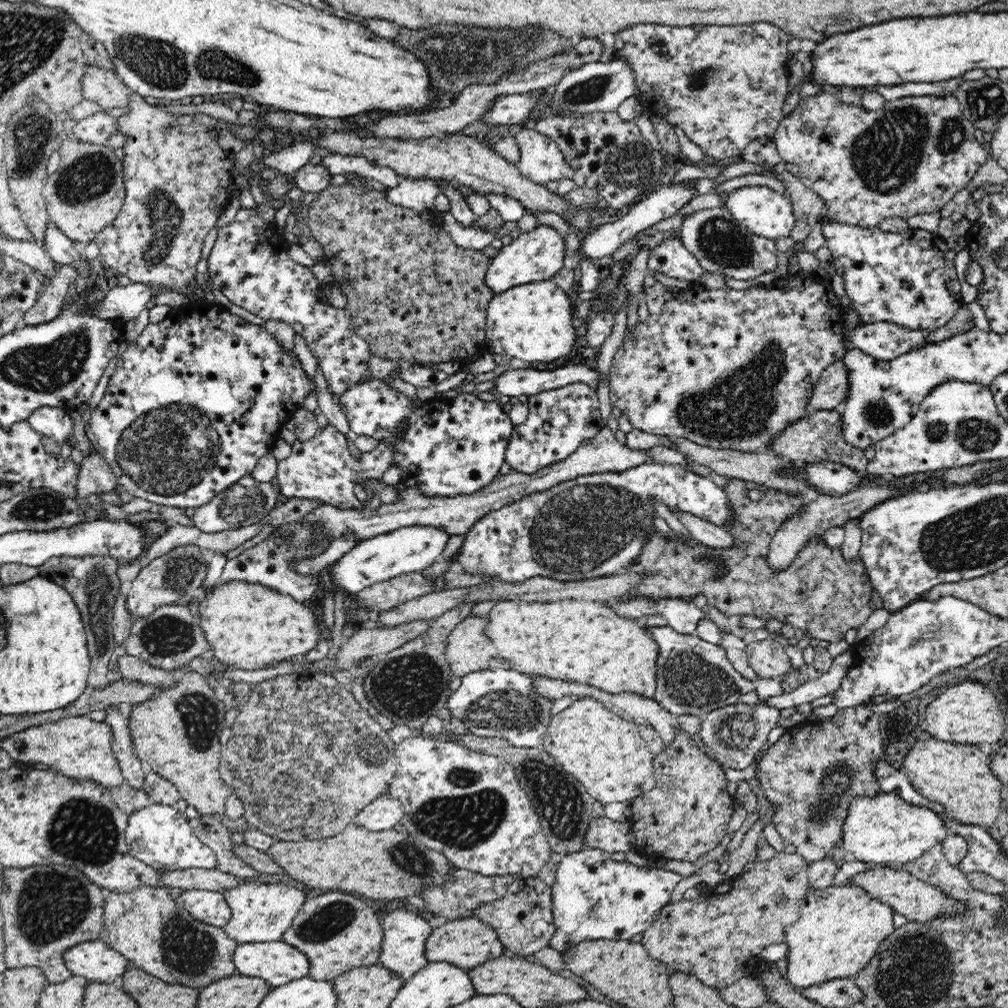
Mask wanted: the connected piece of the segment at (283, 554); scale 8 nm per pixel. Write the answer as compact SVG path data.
M286 523L276 529L277 534L282 534L282 532L285 536L289 534L289 538L291 538L289 545L286 541L274 541L272 537L268 537L261 543L228 560L221 572L220 583L226 584L234 581L244 581L250 584L260 584L264 587L274 589L283 595L290 595L302 603L303 600L308 600L316 592L318 580L316 579L316 575L300 575L300 573L292 571L290 564L292 564L292 560L300 560L300 558L308 558L308 556L320 554L328 546L328 543L324 541L315 549L310 549L310 547L306 549L304 546L312 538L312 531L310 531L308 525L302 523Z

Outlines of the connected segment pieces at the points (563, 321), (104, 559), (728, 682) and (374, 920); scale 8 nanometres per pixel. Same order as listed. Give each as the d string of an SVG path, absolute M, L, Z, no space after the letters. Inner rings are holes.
M554 279L522 284L494 295L487 308L485 339L488 352L501 354L505 359L516 360L518 364L524 365L532 362L543 365L568 356L578 337L577 328L572 324L576 316L574 301L574 295L558 287Z
M86 554L86 556L52 556L48 560L44 560L38 566L38 575L46 577L50 581L54 581L59 587L62 587L72 595L76 606L80 612L83 624L85 625L85 632L87 637L87 648L90 658L90 670L88 675L88 685L94 688L106 687L109 683L106 674L108 674L108 662L112 658L117 645L113 641L113 616L118 595L121 595L122 580L118 577L118 568L120 564L113 556L94 556L93 554Z
M643 622L642 628L659 649L654 700L672 714L704 717L713 710L735 705L740 696L752 691L758 693L760 701L782 695L781 680L758 677L756 682L750 682L734 669L719 644L705 642L696 634L682 634L669 625L652 627Z
M336 890L308 898L284 932L282 941L308 957L308 977L332 982L353 968L378 964L382 936L380 920L365 901L346 891Z

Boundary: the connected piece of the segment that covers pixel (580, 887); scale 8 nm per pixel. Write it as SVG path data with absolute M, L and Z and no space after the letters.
M586 848L562 856L555 872L554 884L551 884L552 917L554 917L554 934L548 940L548 946L560 954L573 946L587 940L608 939L611 941L630 941L636 934L650 928L654 914L670 902L670 894L684 877L679 873L664 868L637 866L626 859L614 860L610 853L599 848Z

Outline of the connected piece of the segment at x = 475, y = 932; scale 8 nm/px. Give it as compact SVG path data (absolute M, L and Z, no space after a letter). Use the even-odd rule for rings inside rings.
M474 917L454 919L442 926L432 928L430 936L424 942L424 957L426 957L426 961L449 962L450 964L458 965L458 968L465 971L502 956L502 950L504 950L504 945L498 939L496 931L490 925Z

